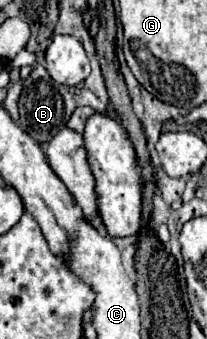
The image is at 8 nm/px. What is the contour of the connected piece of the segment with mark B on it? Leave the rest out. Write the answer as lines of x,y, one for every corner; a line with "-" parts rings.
36,64
32,68
30,76
24,80
24,88
22,88
18,106
20,106
20,128
24,128
38,142
50,142
64,128
64,124
68,122
68,118
72,116
72,112
78,106
90,106
98,114
116,118
114,108
108,106
108,104
104,104
100,98
96,98
94,92
90,92
90,90
78,90
78,88
70,88
70,86
52,82
50,76
48,76
48,72
46,72
46,68
40,66
40,64

